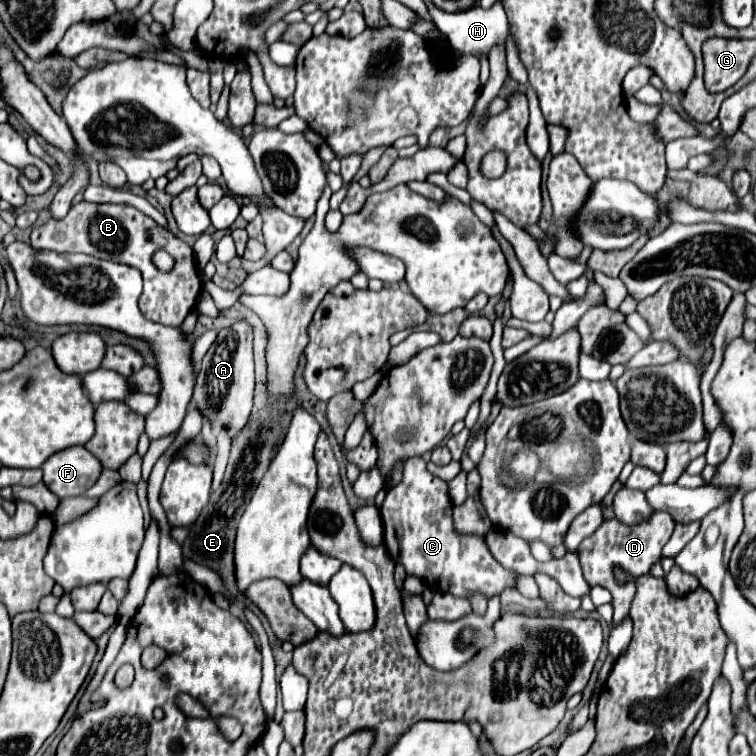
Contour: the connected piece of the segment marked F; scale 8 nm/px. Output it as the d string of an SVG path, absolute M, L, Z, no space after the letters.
M71 446L69 450L61 450L53 454L43 470L43 482L45 486L57 496L57 498L69 498L69 496L81 496L89 486L93 486L103 466L85 450L85 446Z

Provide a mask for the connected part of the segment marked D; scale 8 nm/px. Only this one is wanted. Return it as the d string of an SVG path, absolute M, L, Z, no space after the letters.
M657 512L655 516L651 516L649 520L637 524L637 526L627 526L627 524L621 524L617 518L613 518L613 520L605 520L605 524L593 536L589 536L581 542L579 560L581 560L585 580L589 584L599 584L611 592L611 596L613 596L611 604L617 614L617 626L629 616L629 606L631 606L637 584L633 580L625 586L617 586L613 580L613 564L619 564L633 578L649 574L651 566L661 560L661 550L667 544L667 540L671 538L673 526L675 526L673 518L669 518L669 514L665 514L665 512Z

